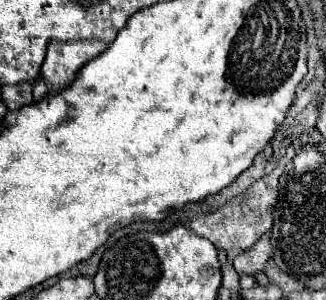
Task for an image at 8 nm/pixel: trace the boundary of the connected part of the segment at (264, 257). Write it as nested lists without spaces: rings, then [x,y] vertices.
[[[265,233],[251,249],[245,249],[233,259],[233,267],[237,273],[251,277],[255,277],[257,273],[265,273],[265,267],[273,257],[273,245],[269,243],[269,235],[271,233]]]

